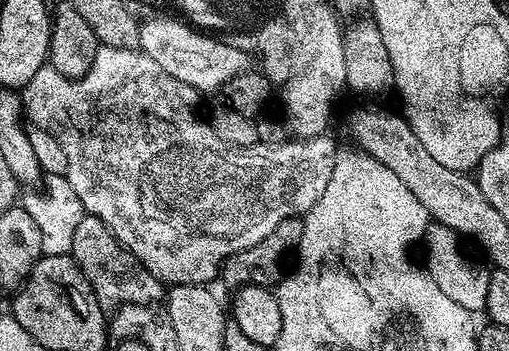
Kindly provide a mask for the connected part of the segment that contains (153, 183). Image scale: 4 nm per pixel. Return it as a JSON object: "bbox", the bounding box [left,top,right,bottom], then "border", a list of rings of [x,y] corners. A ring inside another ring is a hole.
{"bbox":[21,45,337,287],"border":[[[100,45],[95,54],[93,64],[89,72],[80,78],[66,78],[52,68],[51,65],[42,66],[34,74],[29,84],[21,87],[23,109],[26,117],[31,118],[36,127],[43,127],[60,141],[65,154],[68,156],[68,170],[66,178],[77,198],[83,205],[84,211],[97,216],[113,232],[113,236],[121,243],[131,255],[136,258],[153,276],[157,276],[168,287],[172,286],[202,286],[211,284],[220,273],[223,262],[233,252],[241,252],[257,240],[265,240],[281,220],[306,215],[307,211],[321,200],[321,192],[325,192],[325,184],[329,184],[329,176],[333,176],[333,164],[337,153],[337,145],[327,134],[318,134],[316,138],[302,140],[288,140],[280,146],[230,146],[225,140],[221,140],[211,127],[206,117],[199,115],[200,91],[194,90],[189,84],[181,84],[169,72],[161,68],[148,54],[136,48],[113,48],[112,46]],[[259,166],[263,170],[275,170],[275,182],[259,182]]]}

